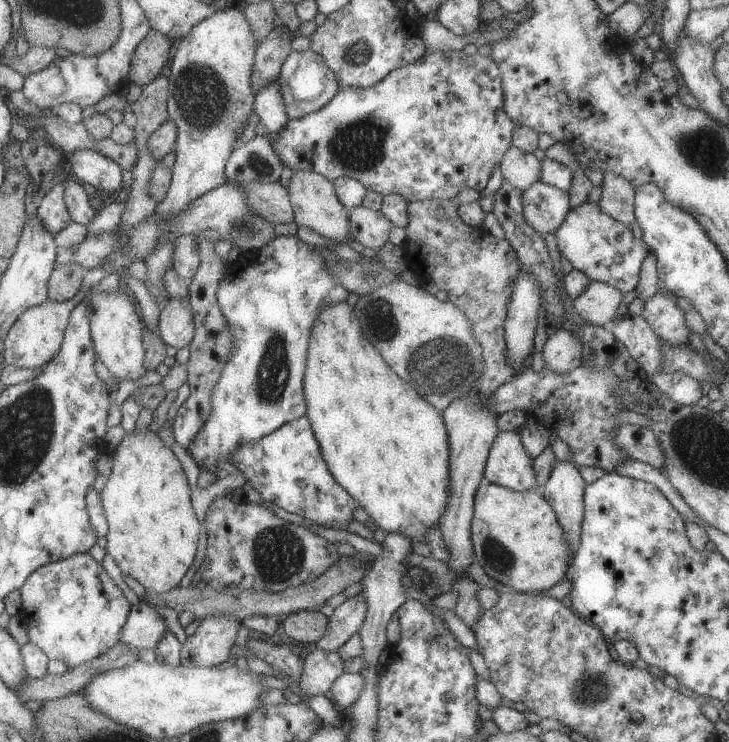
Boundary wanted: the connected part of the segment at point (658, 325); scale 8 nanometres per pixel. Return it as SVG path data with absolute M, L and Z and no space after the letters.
M672 295L670 302L662 302L662 322L654 322L651 328L662 340L672 345L689 343L689 333L684 317L684 311L675 303L676 296Z

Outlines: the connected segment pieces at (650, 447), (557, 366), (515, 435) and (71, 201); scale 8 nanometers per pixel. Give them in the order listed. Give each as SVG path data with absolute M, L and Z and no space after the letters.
M623 425L615 431L613 442L634 461L648 464L660 471L665 468L665 453L649 427Z
M563 327L550 328L544 344L544 361L556 373L568 373L583 364L580 338Z
M499 432L490 448L484 477L512 491L538 489L533 459L524 449L519 432Z
M66 180L64 201L70 214L71 221L82 224L84 227L94 219L97 214L90 205L91 190L84 184L76 182L76 180Z

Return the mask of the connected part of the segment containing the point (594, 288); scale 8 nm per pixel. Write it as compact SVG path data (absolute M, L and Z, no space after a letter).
M592 281L588 289L573 300L573 305L587 323L604 327L615 318L622 298L623 293L614 286Z

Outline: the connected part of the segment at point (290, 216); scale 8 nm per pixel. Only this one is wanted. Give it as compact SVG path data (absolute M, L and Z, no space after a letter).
M279 181L269 184L240 183L247 193L251 209L272 225L287 224L294 221L294 212L289 193Z

